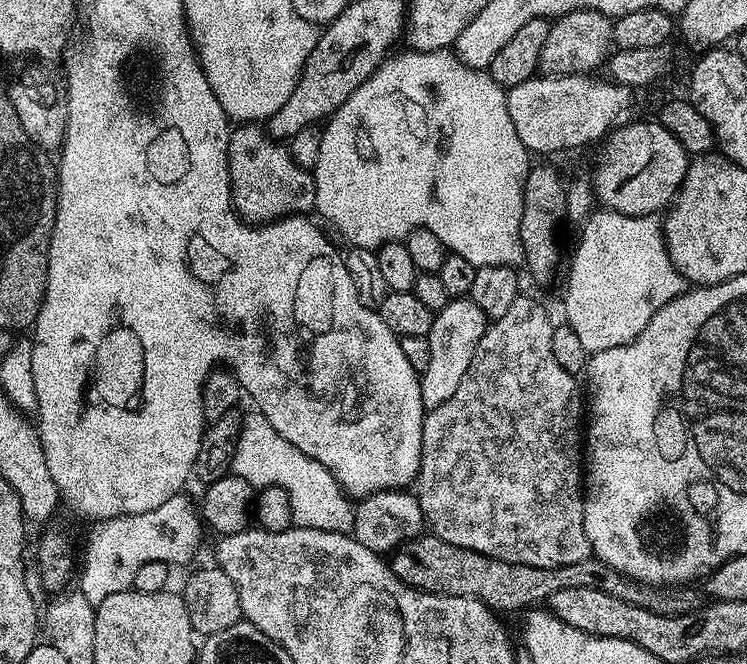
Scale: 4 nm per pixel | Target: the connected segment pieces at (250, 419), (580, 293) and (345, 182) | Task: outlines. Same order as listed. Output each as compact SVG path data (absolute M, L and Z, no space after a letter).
M255 410L249 412L249 416L245 415L240 421L240 437L232 459L234 475L238 478L246 478L246 482L250 482L253 490L270 486L278 486L282 490L286 490L286 494L290 494L292 522L297 528L351 533L356 509L353 501L338 487L334 474L330 474L330 470L326 470L326 466L322 466L322 462L302 454L302 450L298 450L298 446L286 442L286 438L282 438L282 434L278 434L278 430L274 430L274 426L270 426L270 422L266 422L262 413Z
M607 210L593 211L586 221L588 229L576 244L572 265L568 268L568 293L564 296L566 322L578 334L582 346L591 354L614 346L629 344L642 330L646 322L666 306L681 292L685 291L686 281L670 262L664 229L656 216L627 216Z
M411 50L397 51L395 54L389 55L384 63L377 68L375 74L370 78L366 78L366 82L362 82L362 86L358 86L358 90L354 90L354 94L350 94L350 98L346 98L346 102L342 102L342 106L332 116L327 117L326 123L322 128L322 147L318 162L314 169L316 177L316 207L317 213L321 212L346 239L352 248L371 248L373 250L381 248L386 242L394 242L395 240L407 241L409 234L416 228L425 228L434 234L438 234L438 238L442 238L442 242L447 246L449 253L453 256L461 256L466 258L466 262L470 262L476 269L482 266L516 266L523 261L524 251L522 250L522 242L520 241L520 223L522 222L522 198L524 197L524 187L526 186L526 178L528 177L528 169L530 167L530 153L524 147L522 138L518 138L518 134L514 130L514 122L510 120L510 110L508 109L508 93L502 85L494 82L494 78L486 70L478 68L467 68L463 61L459 59L455 51L441 50L438 52L414 52Z

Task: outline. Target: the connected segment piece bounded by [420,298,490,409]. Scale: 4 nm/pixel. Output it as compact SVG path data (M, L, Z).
M471 298L449 299L442 311L432 317L432 325L427 338L430 342L430 363L420 376L420 389L422 390L422 402L425 409L437 408L458 390L458 382L462 382L462 374L470 366L474 358L474 350L478 342L482 342L484 331L488 329L489 319Z

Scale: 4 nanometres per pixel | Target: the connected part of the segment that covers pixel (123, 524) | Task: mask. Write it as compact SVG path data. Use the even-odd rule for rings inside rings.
M181 494L170 498L166 502L162 502L162 506L158 506L154 510L146 510L142 514L98 520L89 527L92 529L89 530L88 541L84 544L84 556L82 552L82 559L78 564L78 580L80 576L78 590L84 595L86 602L95 606L106 602L106 598L110 598L110 594L129 591L134 582L134 574L138 574L138 570L142 566L146 566L146 562L162 562L175 566L175 564L188 564L195 558L196 551L200 548L202 521L197 505L193 501L191 504L186 496Z

